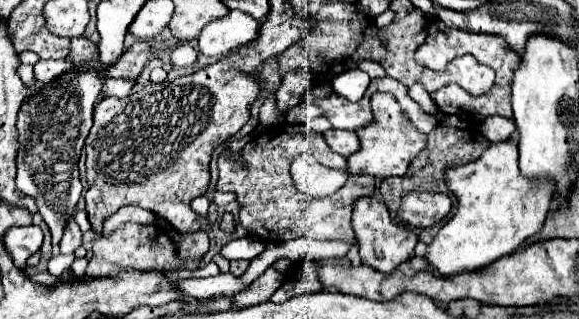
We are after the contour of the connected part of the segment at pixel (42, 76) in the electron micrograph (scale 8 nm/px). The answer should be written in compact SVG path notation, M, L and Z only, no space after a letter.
M39 60L35 66L35 78L37 82L49 82L51 78L57 78L57 74L61 74L61 70L69 70L73 68L73 64L69 60Z

